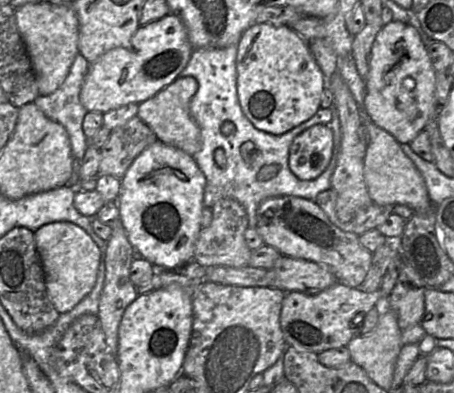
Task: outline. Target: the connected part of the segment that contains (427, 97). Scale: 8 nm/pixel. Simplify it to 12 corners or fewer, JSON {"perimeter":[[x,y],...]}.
{"perimeter":[[392,21],[371,49],[364,113],[399,144],[438,116],[418,31]]}

